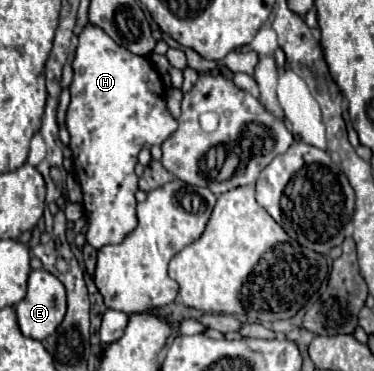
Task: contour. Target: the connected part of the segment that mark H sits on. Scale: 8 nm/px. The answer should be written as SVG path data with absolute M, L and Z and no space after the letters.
M86 25L78 37L76 59L72 63L74 79L70 85L70 105L66 113L66 127L70 131L70 149L74 159L74 169L84 193L84 211L88 217L86 239L94 249L110 243L120 243L138 227L136 217L136 191L138 177L134 173L138 153L142 147L162 145L176 129L178 121L170 115L162 79L150 59L130 53L126 47L116 45L100 27Z

